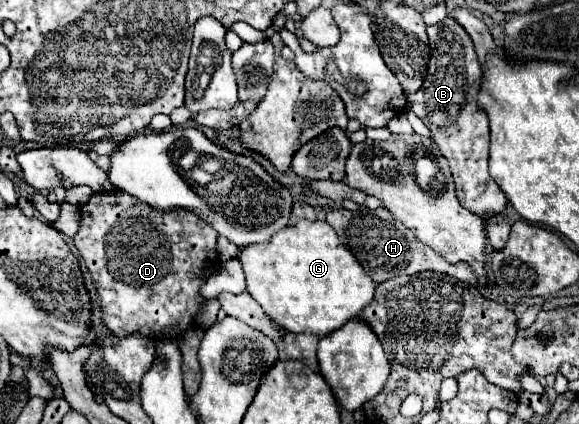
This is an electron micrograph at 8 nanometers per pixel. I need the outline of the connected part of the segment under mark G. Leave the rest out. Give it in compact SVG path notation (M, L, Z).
M301 220L295 226L287 226L273 234L271 242L267 244L245 246L239 252L239 260L247 276L247 292L261 304L265 314L295 334L305 332L325 336L355 318L375 294L375 282L365 274L357 258L353 258L353 254L341 246L335 230L321 220Z

